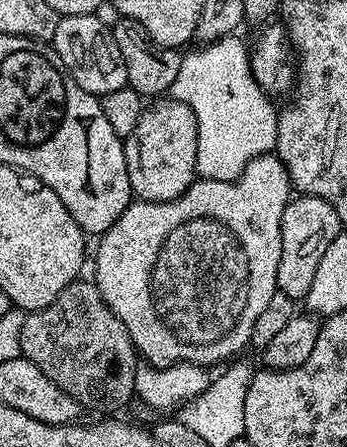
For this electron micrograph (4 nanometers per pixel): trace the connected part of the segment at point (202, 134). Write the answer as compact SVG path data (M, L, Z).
M237 34L226 35L214 43L195 46L195 51L187 50L182 57L180 73L176 73L176 81L169 90L173 98L188 104L196 117L194 170L201 178L212 181L239 179L253 159L271 154L276 148L279 108L273 107L270 104L273 103L271 98L263 93L260 85L256 85L250 69L250 53L247 44L242 44L238 38Z

